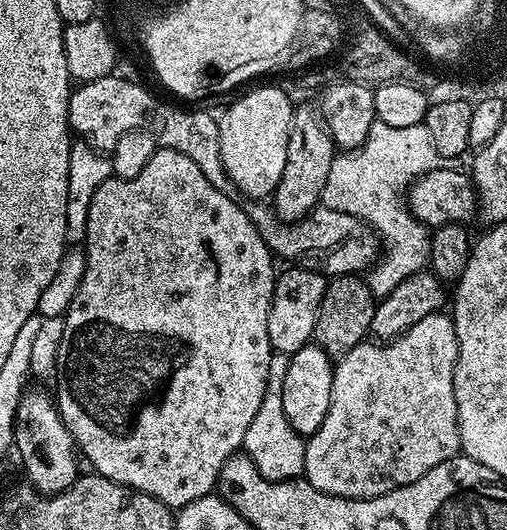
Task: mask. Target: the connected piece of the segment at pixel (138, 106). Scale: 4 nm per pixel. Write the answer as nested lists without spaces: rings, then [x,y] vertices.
[[[118,76],[81,82],[71,92],[68,103],[71,130],[98,152],[109,155],[114,152],[116,143],[120,143],[120,135],[143,129],[145,133],[152,134],[155,146],[188,155],[188,159],[192,159],[192,163],[204,171],[204,179],[208,179],[216,191],[233,194],[234,184],[228,179],[220,159],[218,117],[202,109],[177,109],[174,105],[165,105],[157,101],[144,86]]]

